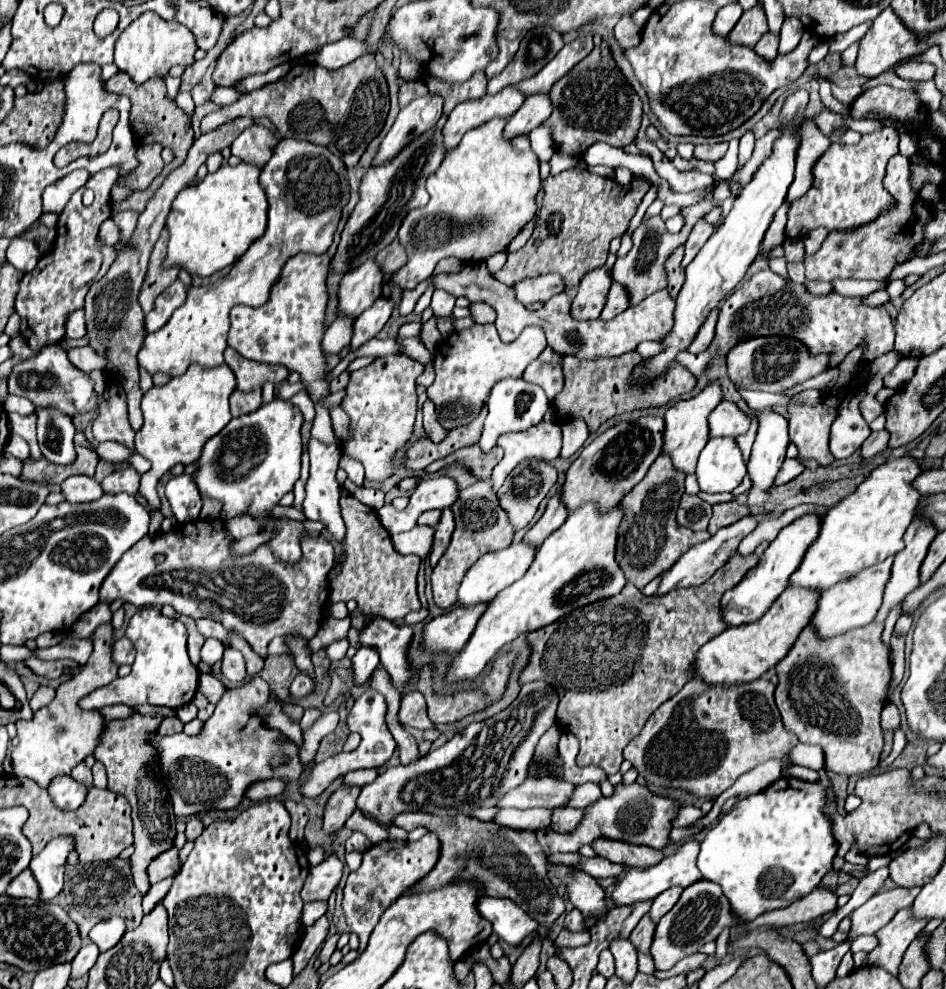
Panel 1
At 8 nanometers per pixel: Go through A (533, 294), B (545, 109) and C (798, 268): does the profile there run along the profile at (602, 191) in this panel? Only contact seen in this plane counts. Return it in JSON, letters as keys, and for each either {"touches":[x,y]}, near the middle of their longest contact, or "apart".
{"A":{"touches":[543,274]},"B":"apart","C":"apart"}

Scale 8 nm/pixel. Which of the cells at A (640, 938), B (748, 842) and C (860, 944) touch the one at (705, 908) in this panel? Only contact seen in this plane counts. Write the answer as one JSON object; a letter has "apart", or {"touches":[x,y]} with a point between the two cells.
{"A":{"touches":[652,940]},"B":{"touches":[722,892]},"C":"apart"}

